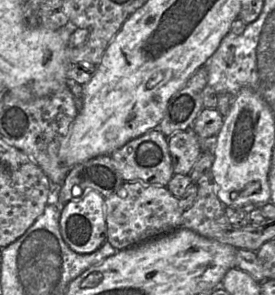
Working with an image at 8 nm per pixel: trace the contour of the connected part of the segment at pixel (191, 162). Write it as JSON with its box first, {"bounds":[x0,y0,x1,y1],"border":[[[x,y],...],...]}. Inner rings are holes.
{"bounds":[167,130,203,175],"border":[[[193,130],[177,131],[167,139],[174,174],[189,175],[203,150]]]}

